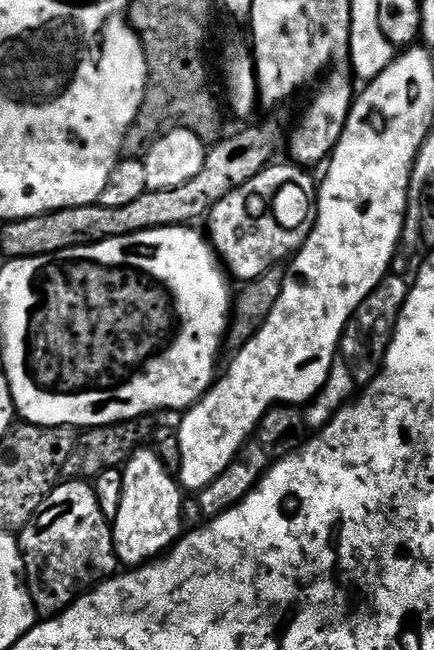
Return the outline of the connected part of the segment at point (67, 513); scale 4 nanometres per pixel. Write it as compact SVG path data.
M67 480L57 484L36 517L18 533L28 589L37 613L44 618L64 612L82 593L118 571L112 525L98 506L95 487L89 481Z

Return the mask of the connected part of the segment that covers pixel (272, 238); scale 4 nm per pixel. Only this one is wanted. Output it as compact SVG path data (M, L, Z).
M280 163L269 164L246 186L226 194L206 217L206 235L233 281L247 282L283 265L299 252L316 224L317 181L307 167Z

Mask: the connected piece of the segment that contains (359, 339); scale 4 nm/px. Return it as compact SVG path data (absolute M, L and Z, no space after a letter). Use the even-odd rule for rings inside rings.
M385 276L382 282L378 282L378 286L374 286L374 290L370 290L362 306L354 310L350 322L346 322L346 330L340 339L339 355L346 362L346 366L350 366L350 374L357 385L367 386L380 373L386 350L390 346L392 335L396 333L398 318L404 309L409 287L409 281L403 276Z

